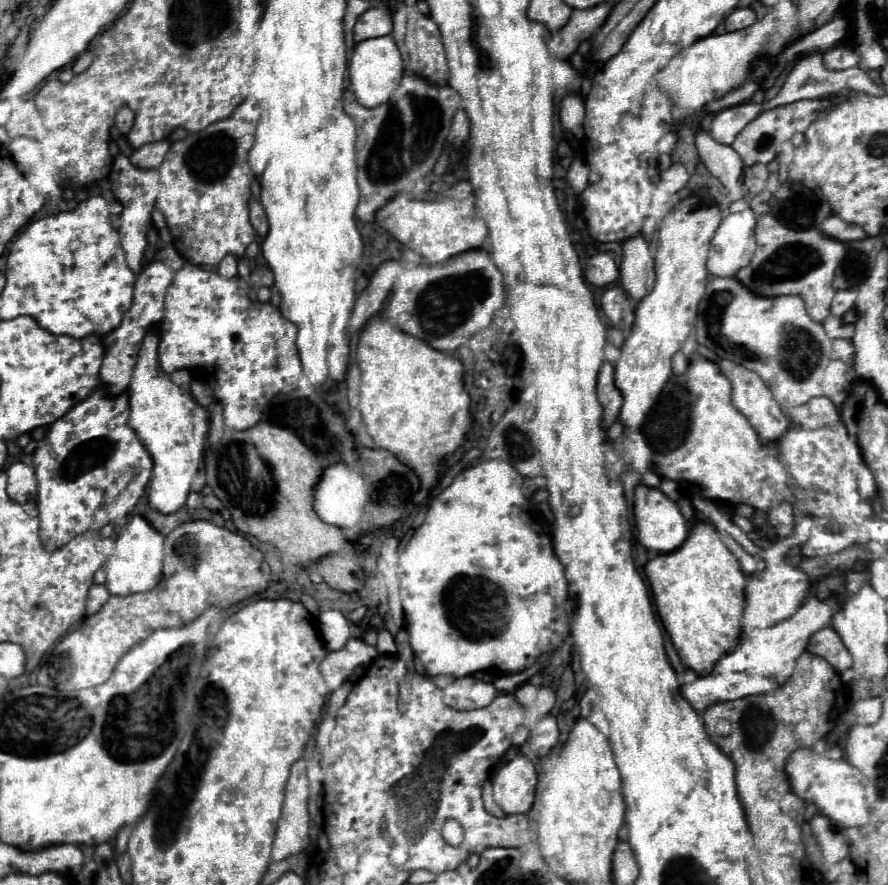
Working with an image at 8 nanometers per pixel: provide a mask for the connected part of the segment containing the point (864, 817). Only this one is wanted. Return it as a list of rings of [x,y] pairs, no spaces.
[[[797,749],[789,757],[785,773],[789,777],[789,787],[793,789],[793,793],[803,801],[813,803],[817,807],[817,815],[827,817],[835,831],[869,823],[867,803],[861,789],[861,773],[845,759],[833,761],[823,755],[815,755],[811,749]]]

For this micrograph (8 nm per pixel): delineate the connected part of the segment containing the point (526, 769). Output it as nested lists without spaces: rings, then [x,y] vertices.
[[[517,755],[493,779],[493,799],[507,813],[529,813],[537,787],[537,769],[531,759]]]

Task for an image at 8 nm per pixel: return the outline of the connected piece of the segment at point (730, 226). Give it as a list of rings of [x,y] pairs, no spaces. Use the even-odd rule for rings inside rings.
[[[745,209],[721,219],[711,239],[707,269],[715,277],[731,277],[737,269],[749,265],[755,253],[755,213]]]

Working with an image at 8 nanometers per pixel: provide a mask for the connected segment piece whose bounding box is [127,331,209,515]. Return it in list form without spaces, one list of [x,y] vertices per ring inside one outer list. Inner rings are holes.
[[[149,331],[143,339],[143,347],[139,351],[133,379],[129,385],[129,425],[135,429],[137,437],[149,451],[153,459],[153,473],[147,487],[149,505],[163,513],[179,511],[189,495],[191,483],[202,465],[203,447],[209,431],[209,415],[207,409],[201,407],[189,391],[191,375],[187,369],[175,373],[163,373],[159,367],[157,355],[157,331]]]

